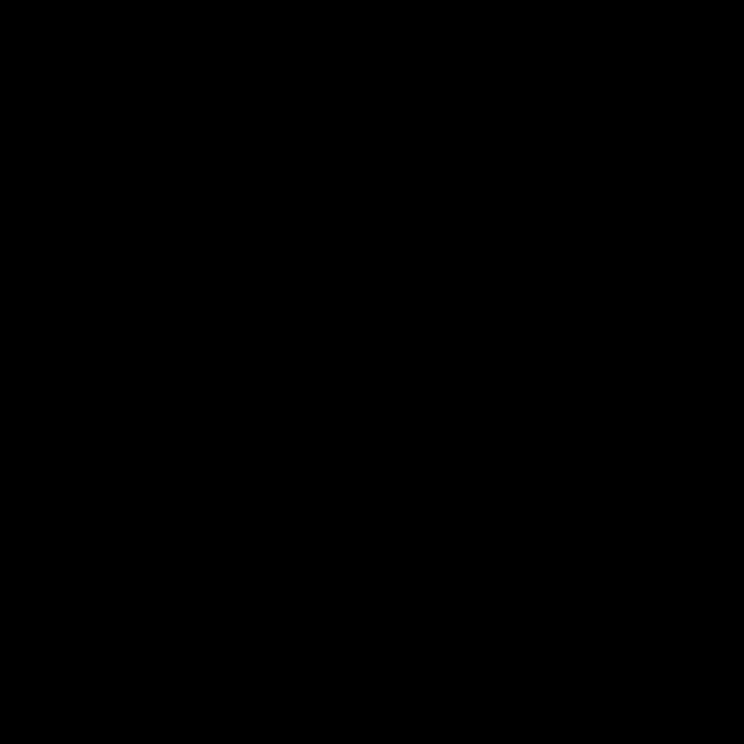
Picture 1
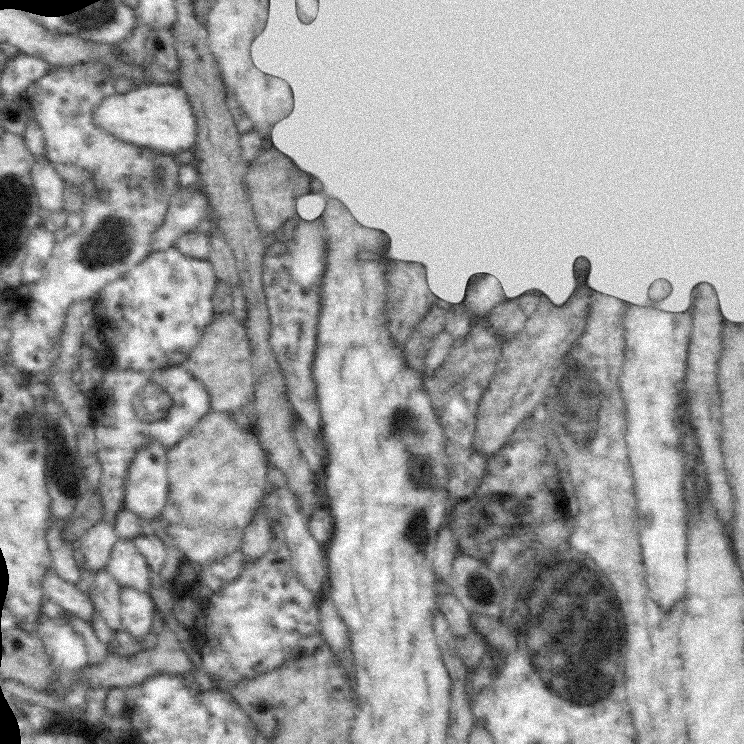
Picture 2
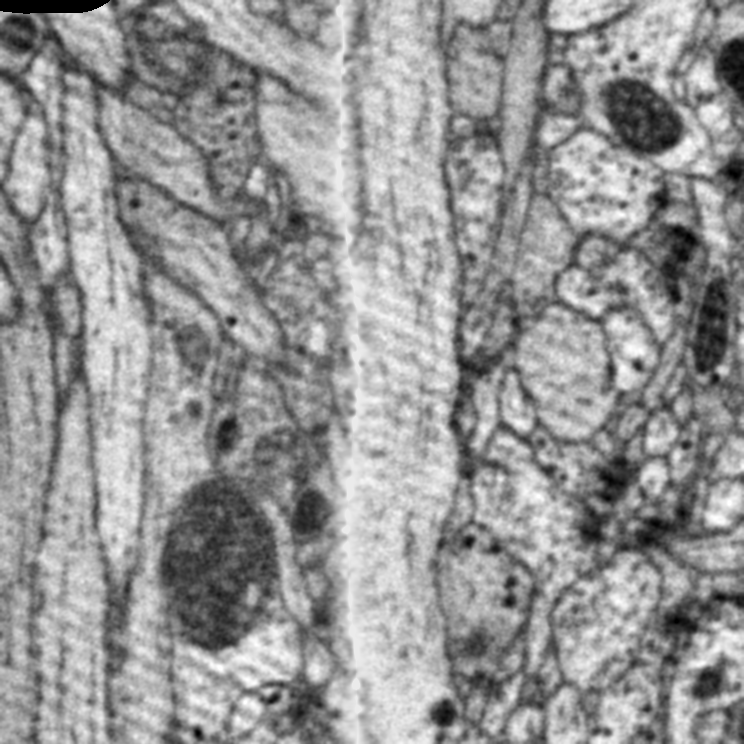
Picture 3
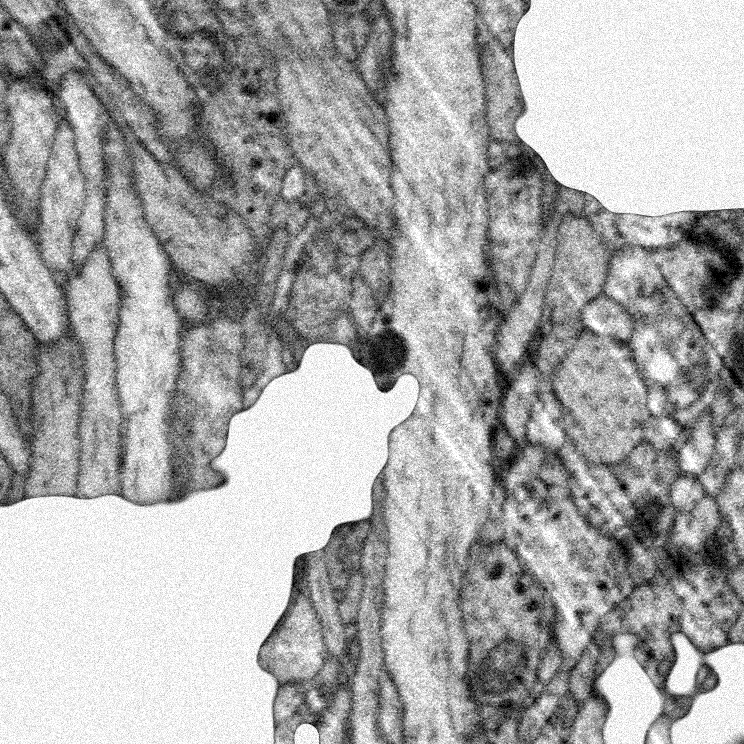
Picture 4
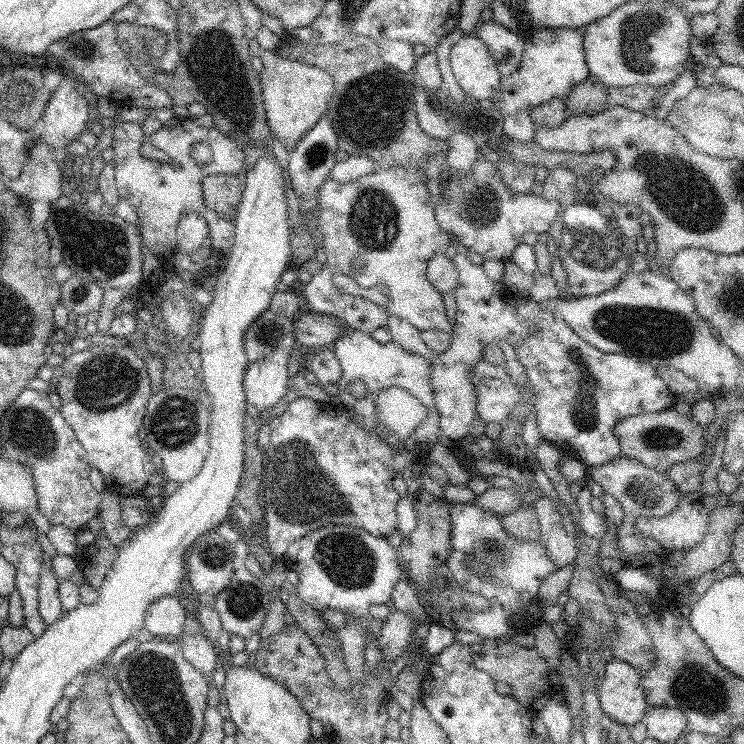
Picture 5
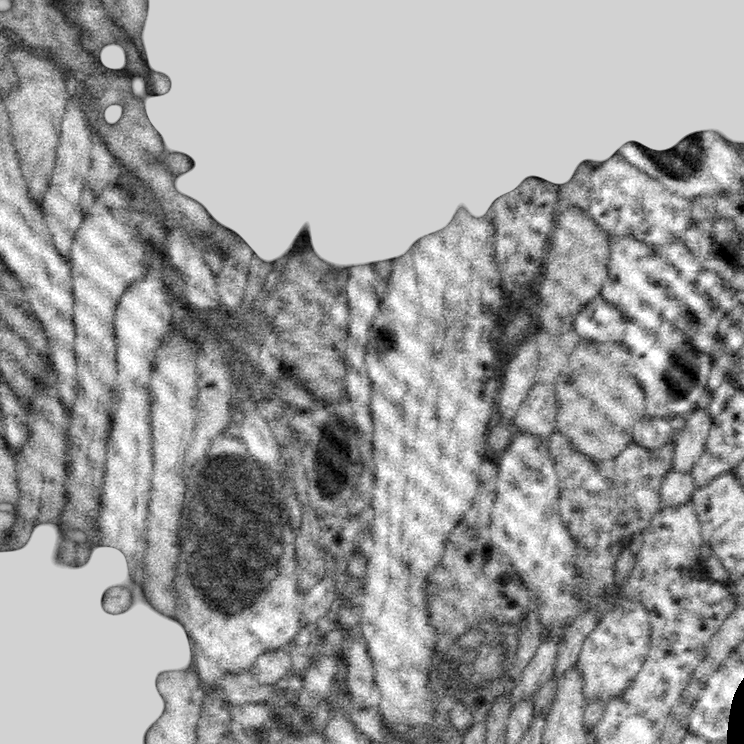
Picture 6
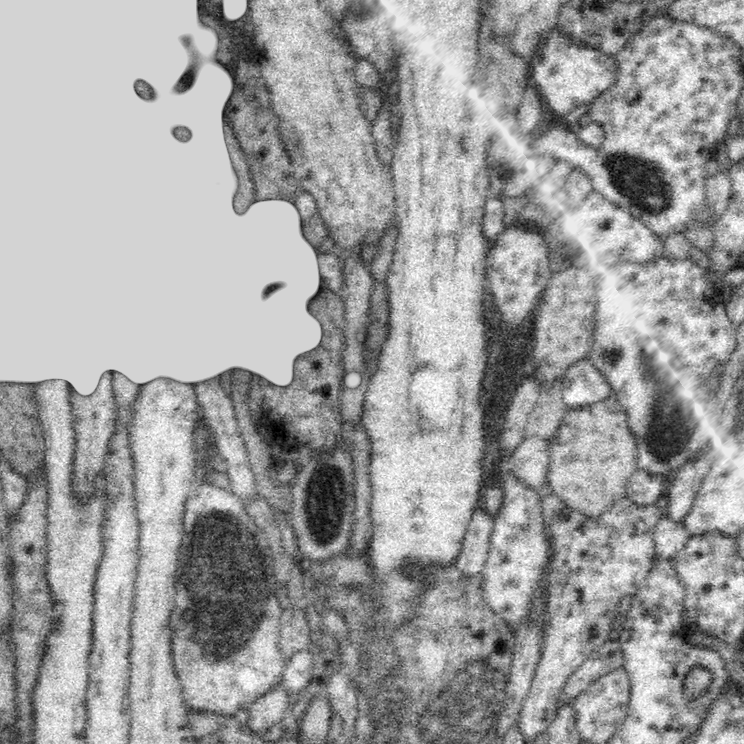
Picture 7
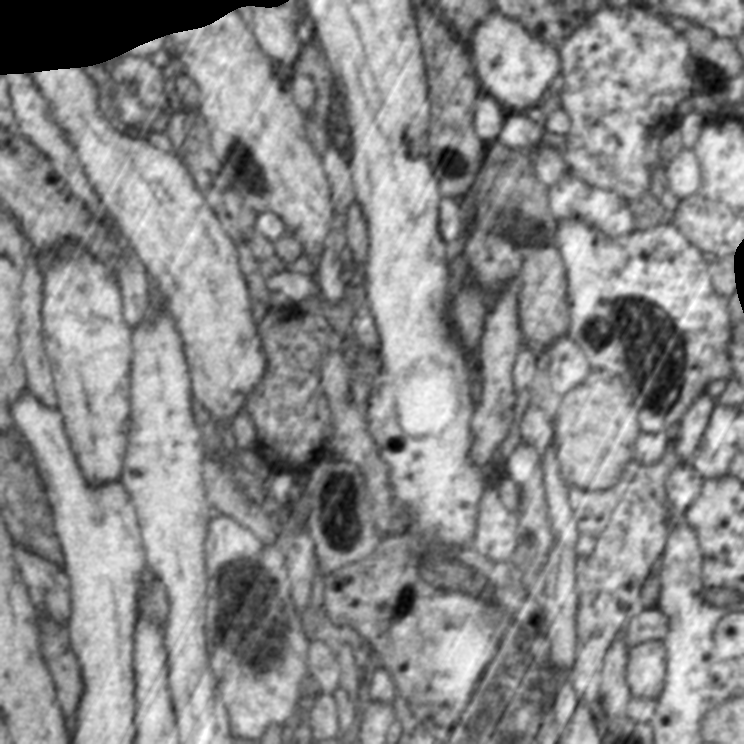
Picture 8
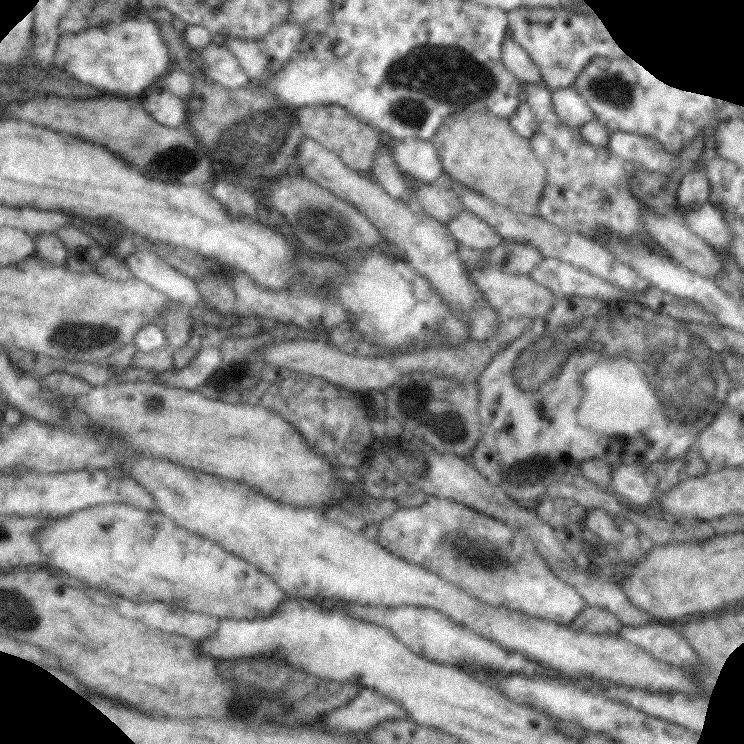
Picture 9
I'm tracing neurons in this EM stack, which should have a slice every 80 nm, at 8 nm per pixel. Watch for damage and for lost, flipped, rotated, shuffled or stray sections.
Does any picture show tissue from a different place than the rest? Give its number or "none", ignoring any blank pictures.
5

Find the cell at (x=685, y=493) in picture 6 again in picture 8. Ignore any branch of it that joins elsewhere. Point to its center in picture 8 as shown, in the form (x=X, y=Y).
(x=684, y=487)

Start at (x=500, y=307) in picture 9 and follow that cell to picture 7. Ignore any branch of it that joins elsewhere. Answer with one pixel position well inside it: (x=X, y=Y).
(x=472, y=560)

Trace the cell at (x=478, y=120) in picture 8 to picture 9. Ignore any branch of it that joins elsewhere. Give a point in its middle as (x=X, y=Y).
(x=164, y=106)

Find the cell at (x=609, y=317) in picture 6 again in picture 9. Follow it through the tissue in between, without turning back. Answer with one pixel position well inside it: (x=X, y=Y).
(x=416, y=156)

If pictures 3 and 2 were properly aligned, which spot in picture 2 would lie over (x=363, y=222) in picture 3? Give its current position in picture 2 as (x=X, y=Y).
(x=397, y=319)

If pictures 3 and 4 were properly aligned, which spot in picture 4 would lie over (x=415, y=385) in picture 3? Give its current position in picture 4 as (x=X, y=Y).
(x=446, y=410)

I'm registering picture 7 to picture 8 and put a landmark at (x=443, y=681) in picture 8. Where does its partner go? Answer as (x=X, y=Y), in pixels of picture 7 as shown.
(x=402, y=676)

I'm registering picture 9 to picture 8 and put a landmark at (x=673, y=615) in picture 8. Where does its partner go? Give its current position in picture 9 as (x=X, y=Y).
(x=688, y=183)

